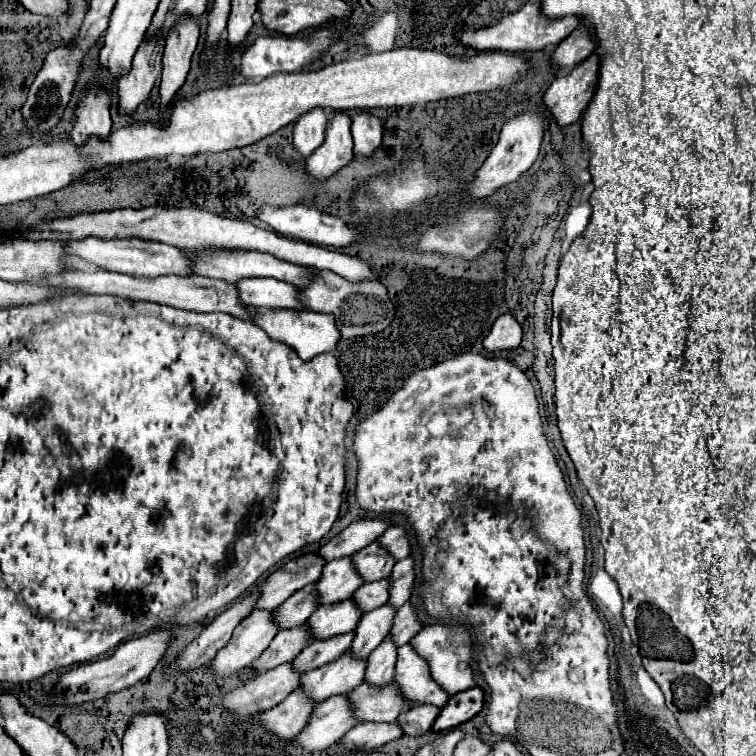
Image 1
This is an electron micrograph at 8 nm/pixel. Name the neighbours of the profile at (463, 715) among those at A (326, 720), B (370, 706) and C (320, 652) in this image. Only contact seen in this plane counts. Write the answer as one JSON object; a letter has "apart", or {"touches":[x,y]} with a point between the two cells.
{"A":"apart","B":"apart","C":"apart"}

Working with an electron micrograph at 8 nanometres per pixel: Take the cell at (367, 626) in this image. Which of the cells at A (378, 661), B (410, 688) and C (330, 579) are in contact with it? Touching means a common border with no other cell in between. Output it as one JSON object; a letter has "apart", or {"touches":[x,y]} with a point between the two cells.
{"A":{"touches":[377,646]},"B":"apart","C":"apart"}

